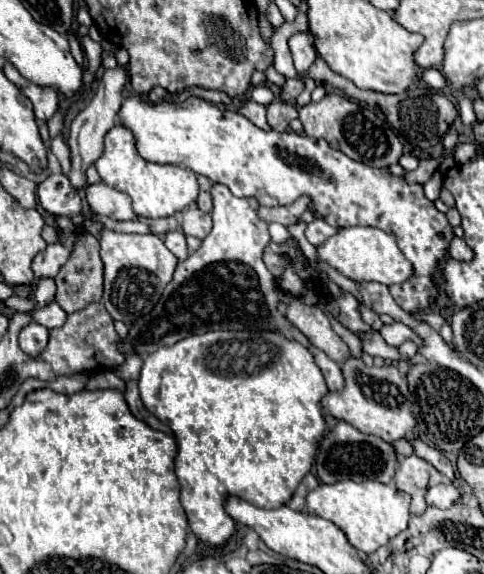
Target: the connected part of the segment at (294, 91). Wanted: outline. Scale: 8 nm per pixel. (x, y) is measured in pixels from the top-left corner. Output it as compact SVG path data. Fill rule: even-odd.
M288 79L286 85L282 87L282 101L294 101L302 89L304 89L304 83L300 79Z

